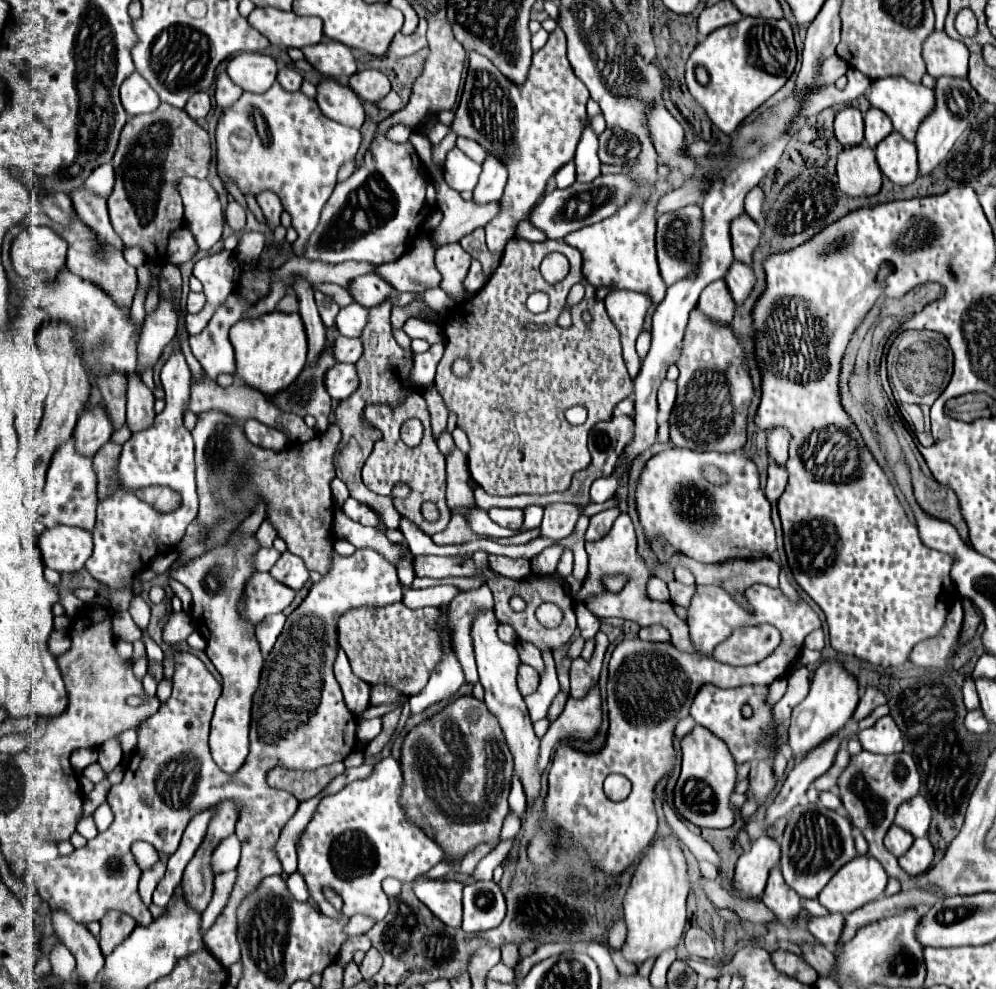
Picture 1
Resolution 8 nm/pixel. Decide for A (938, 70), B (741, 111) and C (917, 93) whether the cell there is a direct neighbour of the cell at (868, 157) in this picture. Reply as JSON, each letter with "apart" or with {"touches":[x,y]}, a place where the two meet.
{"A":"apart","B":"apart","C":"apart"}

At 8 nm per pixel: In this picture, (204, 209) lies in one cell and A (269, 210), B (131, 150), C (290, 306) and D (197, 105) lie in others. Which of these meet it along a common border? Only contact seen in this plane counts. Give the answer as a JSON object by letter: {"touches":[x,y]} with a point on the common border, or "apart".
{"A":"apart","B":{"touches":[180,196]},"C":"apart","D":"apart"}

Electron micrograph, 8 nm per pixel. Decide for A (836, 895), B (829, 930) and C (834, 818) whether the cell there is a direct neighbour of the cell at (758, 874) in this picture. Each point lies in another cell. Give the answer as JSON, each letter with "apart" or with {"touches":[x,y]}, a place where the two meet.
{"A":"apart","B":"apart","C":{"touches":[780,853]}}

